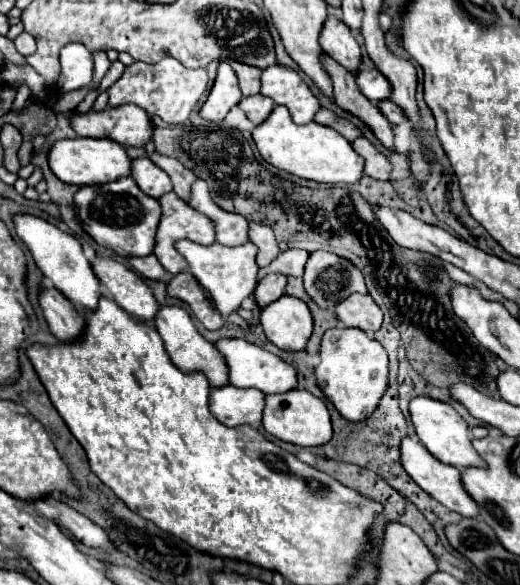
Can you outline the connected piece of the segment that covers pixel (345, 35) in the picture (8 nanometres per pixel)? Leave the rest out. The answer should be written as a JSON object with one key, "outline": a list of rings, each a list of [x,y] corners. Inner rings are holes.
{"outline":[[[334,16],[326,18],[320,32],[320,46],[326,54],[330,54],[352,74],[360,68],[360,46],[354,40],[348,26],[342,24],[342,20]]]}

